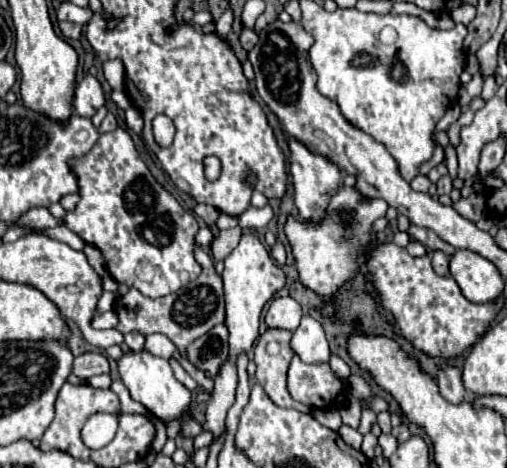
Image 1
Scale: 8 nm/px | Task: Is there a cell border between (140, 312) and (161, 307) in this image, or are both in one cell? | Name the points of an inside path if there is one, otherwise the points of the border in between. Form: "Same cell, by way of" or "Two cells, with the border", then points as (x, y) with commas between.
Same cell, by way of (151, 314)

